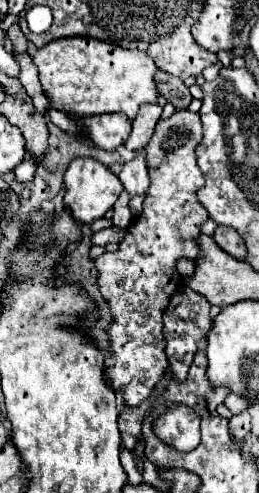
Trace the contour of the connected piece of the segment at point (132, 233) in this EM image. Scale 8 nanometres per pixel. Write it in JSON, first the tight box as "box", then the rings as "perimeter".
{"box":[95,110,209,408],"perimeter":[[[189,110],[175,112],[171,118],[157,122],[155,134],[151,142],[147,144],[147,166],[149,166],[149,178],[151,186],[147,190],[145,202],[143,202],[143,212],[131,220],[131,224],[125,230],[125,238],[119,242],[117,252],[105,252],[95,260],[95,268],[99,270],[99,288],[101,294],[107,298],[113,322],[107,328],[109,334],[109,344],[111,344],[112,357],[115,364],[111,368],[105,368],[105,382],[111,386],[115,392],[121,394],[125,406],[135,408],[141,402],[145,402],[155,384],[163,380],[165,370],[167,370],[167,356],[163,352],[165,340],[163,340],[163,310],[167,308],[173,292],[181,288],[183,278],[177,272],[177,260],[179,258],[189,258],[191,262],[197,260],[201,254],[201,246],[197,244],[197,238],[201,236],[201,226],[209,218],[205,214],[205,208],[197,200],[197,190],[203,186],[203,174],[195,158],[195,146],[201,142],[203,130],[201,130],[201,120],[199,114],[191,114]]]}

